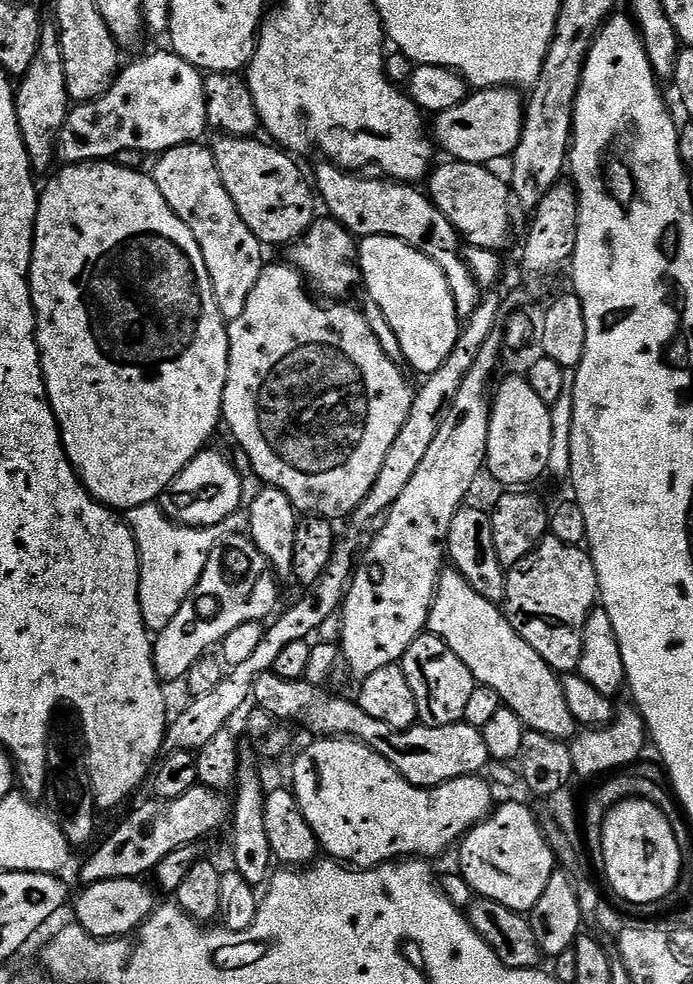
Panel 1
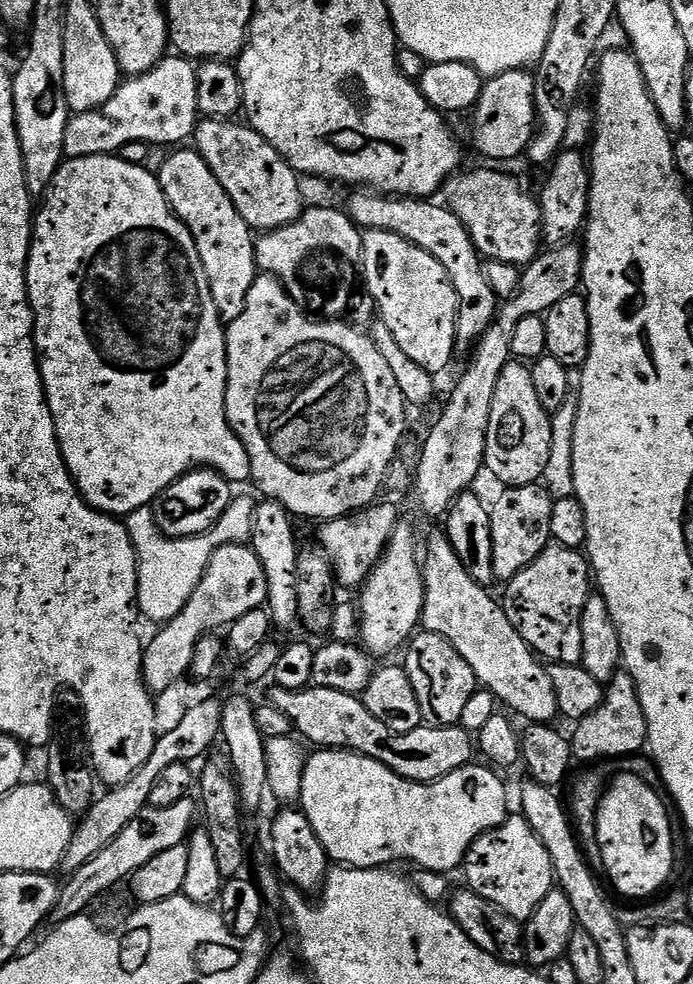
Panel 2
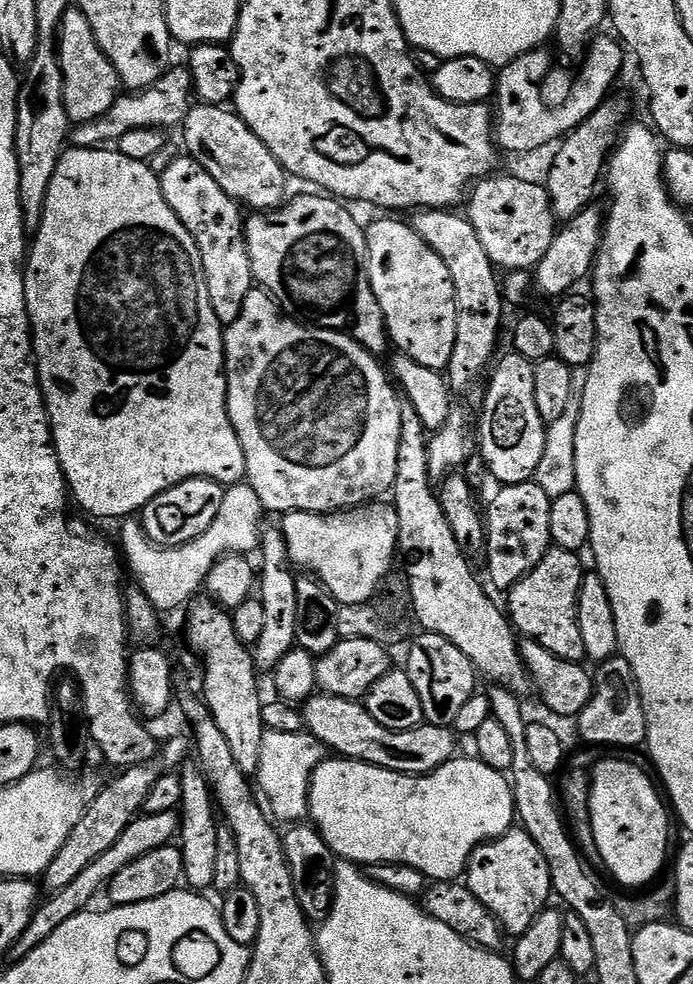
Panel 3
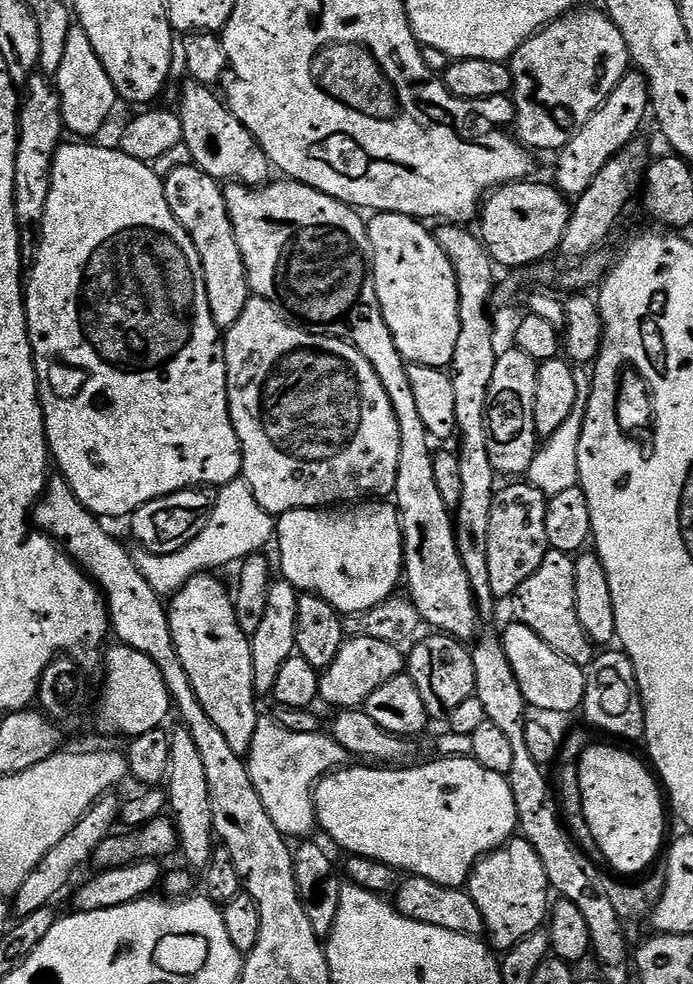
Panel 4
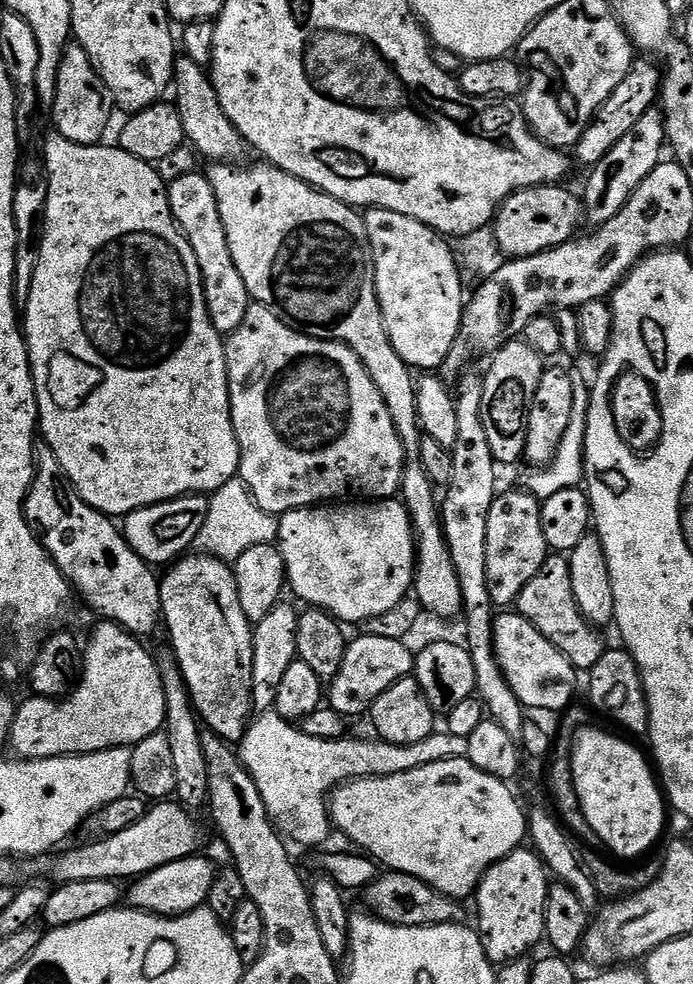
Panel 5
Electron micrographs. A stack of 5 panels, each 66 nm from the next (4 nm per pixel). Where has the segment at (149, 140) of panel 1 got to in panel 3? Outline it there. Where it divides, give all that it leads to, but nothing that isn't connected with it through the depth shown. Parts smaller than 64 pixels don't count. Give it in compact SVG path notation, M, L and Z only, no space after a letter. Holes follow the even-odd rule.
M173 67L165 72L162 79L151 84L149 88L143 88L141 92L131 94L121 94L94 122L75 125L70 132L70 140L78 148L99 148L117 142L128 131L138 130L139 128L158 128L170 130L170 128L183 125L184 116L190 107L190 93L193 91L192 74L187 67Z

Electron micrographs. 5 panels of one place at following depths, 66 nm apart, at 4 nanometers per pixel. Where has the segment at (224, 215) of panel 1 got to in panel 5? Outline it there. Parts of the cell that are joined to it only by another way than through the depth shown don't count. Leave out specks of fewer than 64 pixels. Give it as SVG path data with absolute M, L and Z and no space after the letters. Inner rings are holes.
M203 171L188 172L168 184L168 201L176 224L198 258L210 322L214 322L221 334L231 334L238 330L238 326L242 326L250 297L246 282L242 282L242 274L238 274L238 266L234 266L230 242L226 242L226 226L222 226L222 214L218 214L218 198L214 198L214 186L210 186Z

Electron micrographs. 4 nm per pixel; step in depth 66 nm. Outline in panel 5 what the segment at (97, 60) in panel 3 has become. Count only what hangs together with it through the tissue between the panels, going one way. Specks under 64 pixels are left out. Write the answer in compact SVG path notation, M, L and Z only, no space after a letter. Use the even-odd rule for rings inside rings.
M72 42L64 50L61 58L61 68L58 70L57 97L50 111L55 131L62 138L75 144L100 144L103 141L104 131L112 120L114 105L112 95L108 93L106 82L94 70L94 62L82 50L80 45Z

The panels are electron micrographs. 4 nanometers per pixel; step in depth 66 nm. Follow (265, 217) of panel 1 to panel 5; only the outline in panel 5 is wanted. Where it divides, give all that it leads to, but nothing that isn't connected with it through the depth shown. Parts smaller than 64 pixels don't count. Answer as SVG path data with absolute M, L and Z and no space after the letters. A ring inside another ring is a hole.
M181 55L176 62L174 92L175 88L174 105L181 116L185 141L189 145L192 143L208 162L243 161L244 152L246 153L244 139L242 134L238 134L238 130L234 130L230 118L226 118L216 97L211 75L198 66L198 62L194 62L189 56Z

